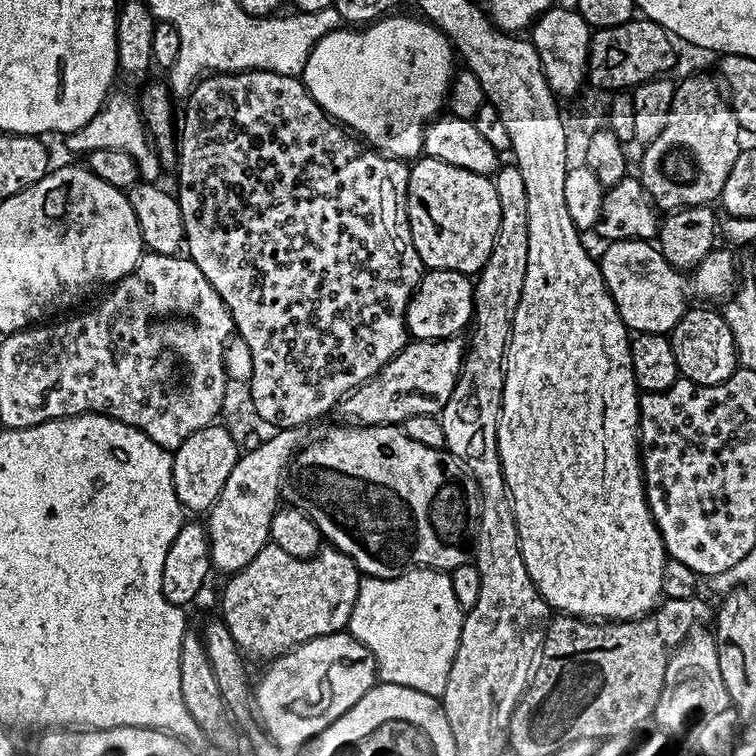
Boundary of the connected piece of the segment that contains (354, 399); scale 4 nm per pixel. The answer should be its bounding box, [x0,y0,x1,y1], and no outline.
[342,336,466,424]

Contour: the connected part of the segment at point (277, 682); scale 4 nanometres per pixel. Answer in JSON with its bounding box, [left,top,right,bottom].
[254,631,377,749]

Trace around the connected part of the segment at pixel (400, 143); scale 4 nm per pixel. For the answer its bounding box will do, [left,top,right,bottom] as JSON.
[300,14,456,160]

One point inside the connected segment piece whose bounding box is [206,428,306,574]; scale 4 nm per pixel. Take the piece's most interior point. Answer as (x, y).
(238, 527)

